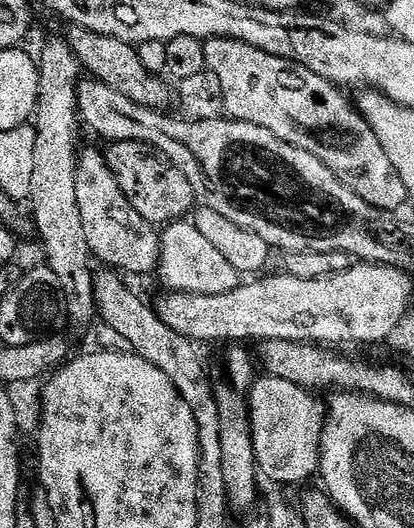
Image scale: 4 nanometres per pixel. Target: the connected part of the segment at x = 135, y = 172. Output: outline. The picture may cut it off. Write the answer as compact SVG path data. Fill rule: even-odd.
M114 141L104 150L105 161L121 188L121 195L129 206L155 227L188 218L195 208L195 198L187 175L175 167L158 149L142 141Z

